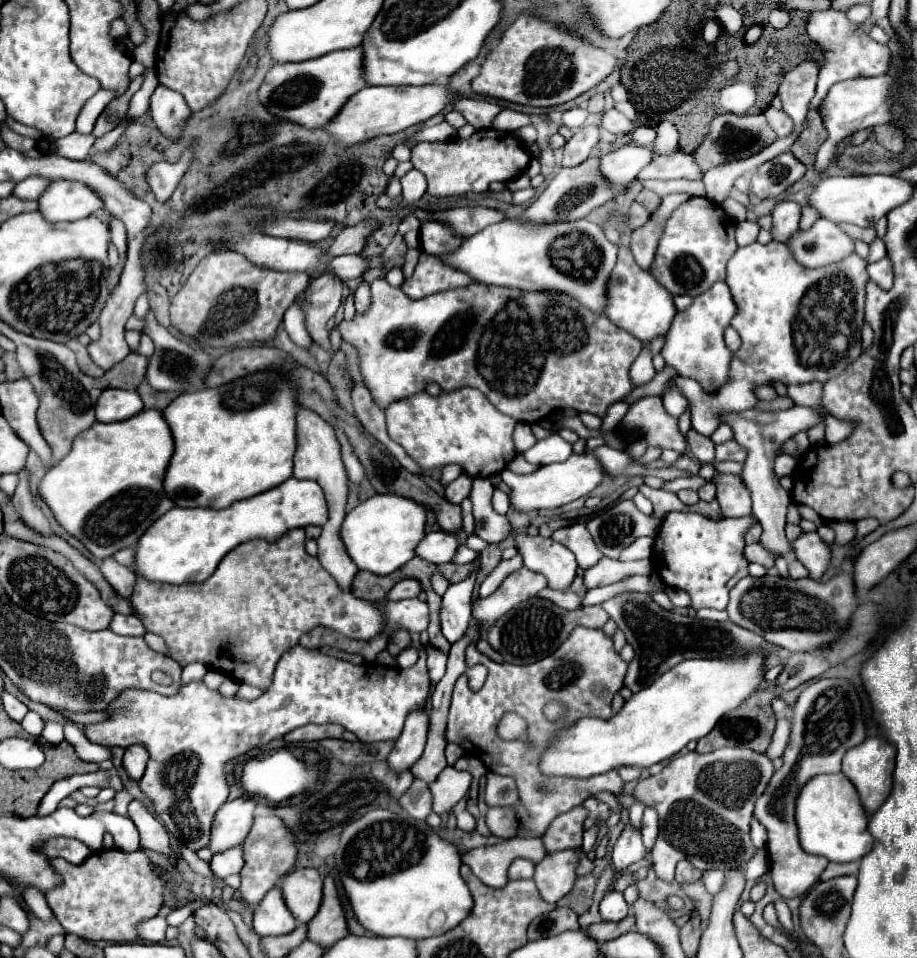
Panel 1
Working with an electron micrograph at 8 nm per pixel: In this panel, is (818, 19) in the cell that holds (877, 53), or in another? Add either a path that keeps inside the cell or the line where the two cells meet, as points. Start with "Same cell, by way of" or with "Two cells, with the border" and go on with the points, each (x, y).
Same cell, by way of (846, 57)

